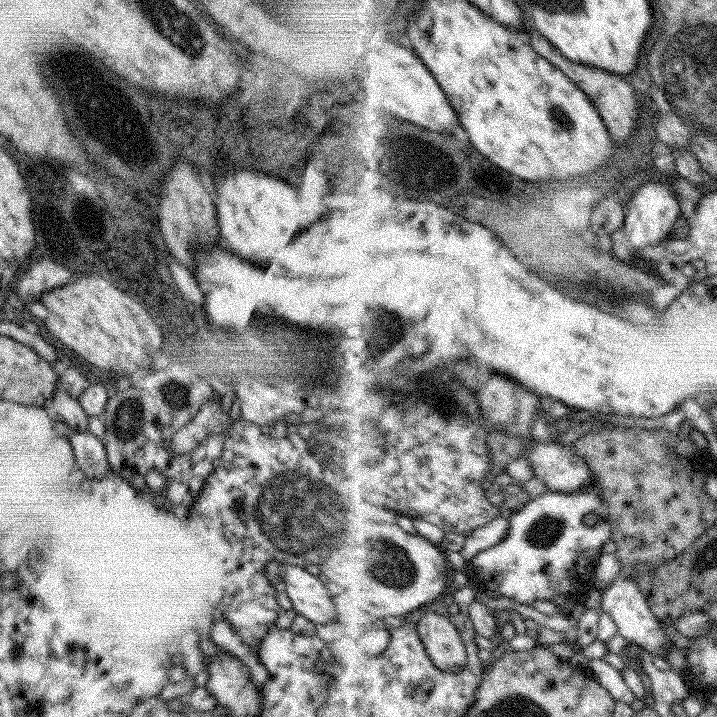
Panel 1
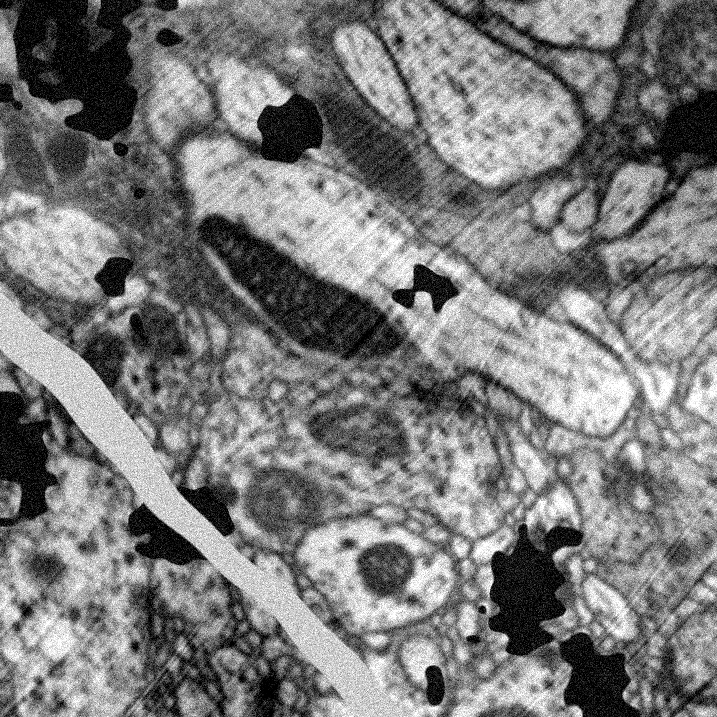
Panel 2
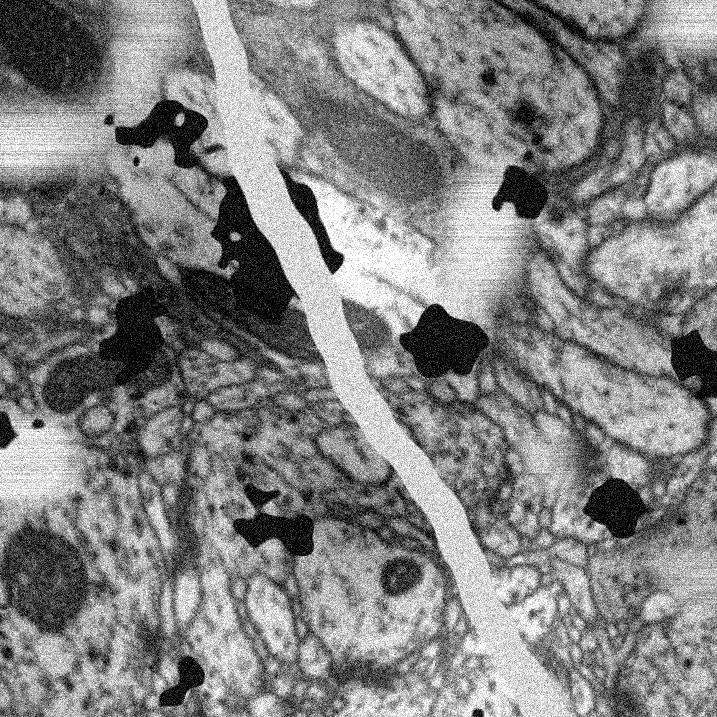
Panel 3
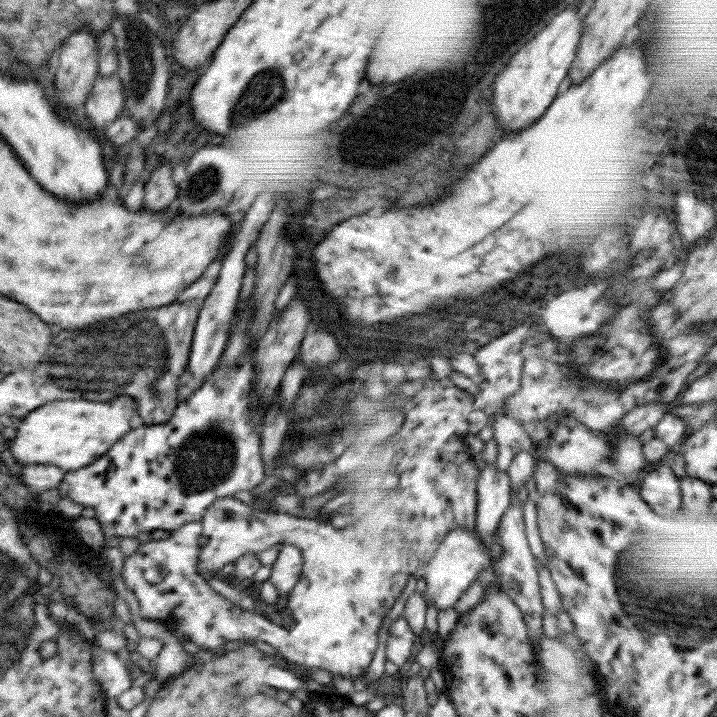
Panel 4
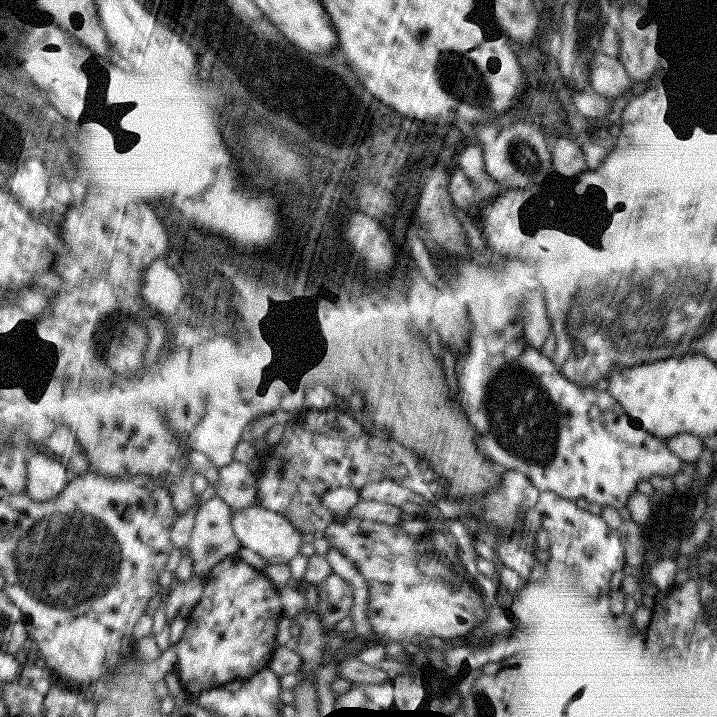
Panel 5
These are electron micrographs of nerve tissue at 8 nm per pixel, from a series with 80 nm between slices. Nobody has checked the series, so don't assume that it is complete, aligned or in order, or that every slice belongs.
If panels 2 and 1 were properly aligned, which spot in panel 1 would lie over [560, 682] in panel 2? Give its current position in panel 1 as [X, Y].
[564, 674]

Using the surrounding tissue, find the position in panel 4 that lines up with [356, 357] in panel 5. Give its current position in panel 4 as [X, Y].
[386, 361]

